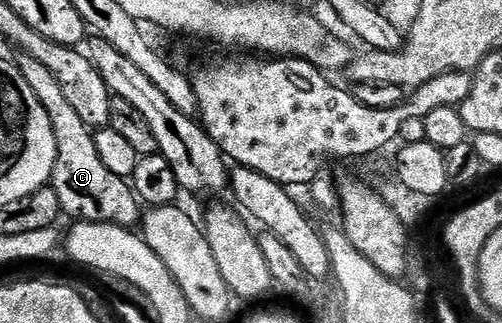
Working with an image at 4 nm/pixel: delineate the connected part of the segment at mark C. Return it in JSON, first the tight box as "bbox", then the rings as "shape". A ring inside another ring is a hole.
{"bbox":[17,56,141,227],"shape":[[[26,56],[20,59],[17,65],[21,76],[25,76],[29,88],[33,88],[33,93],[37,95],[37,100],[41,100],[41,108],[49,112],[49,124],[53,124],[57,156],[49,185],[57,192],[57,200],[61,200],[63,214],[71,217],[71,220],[81,222],[104,222],[114,226],[138,227],[141,222],[141,203],[135,197],[130,181],[121,176],[113,176],[113,172],[105,168],[101,155],[97,153],[93,130],[81,120],[80,113],[70,106],[53,72],[49,72],[49,68],[45,68],[45,64],[41,64],[38,60]]]}

